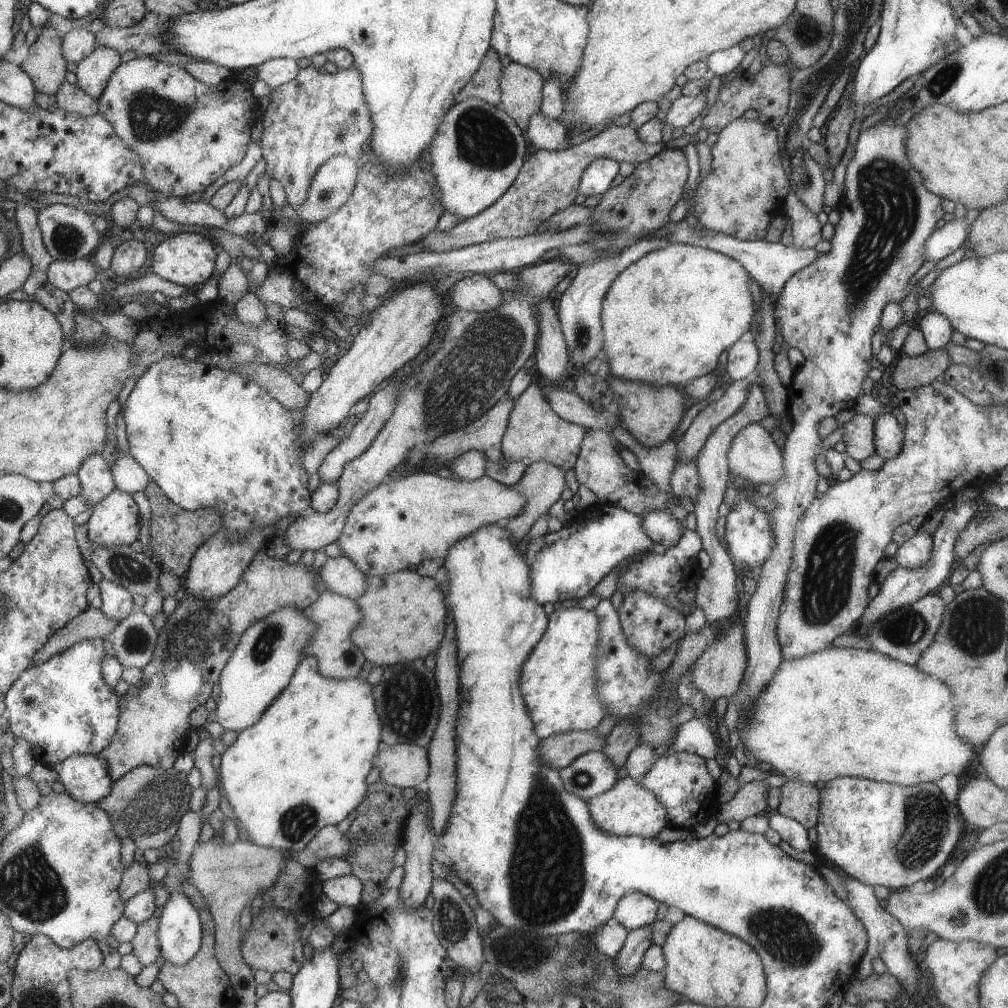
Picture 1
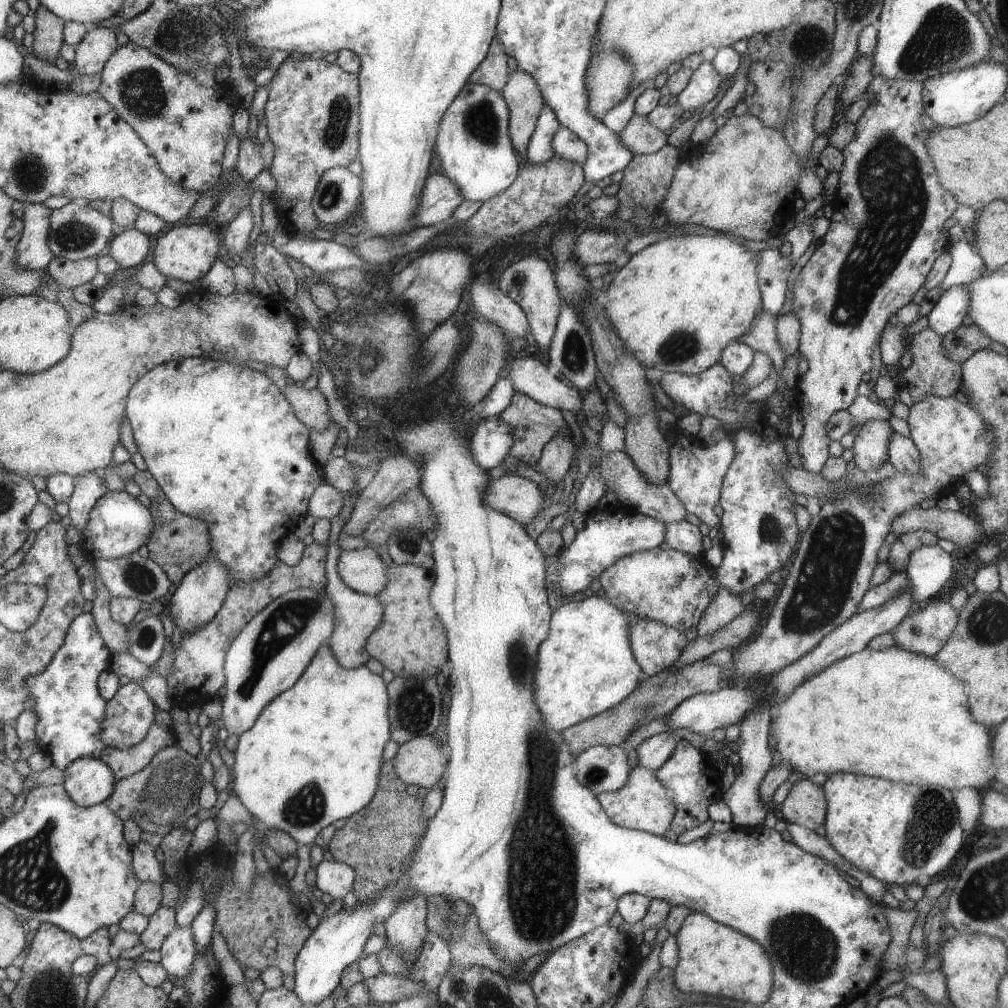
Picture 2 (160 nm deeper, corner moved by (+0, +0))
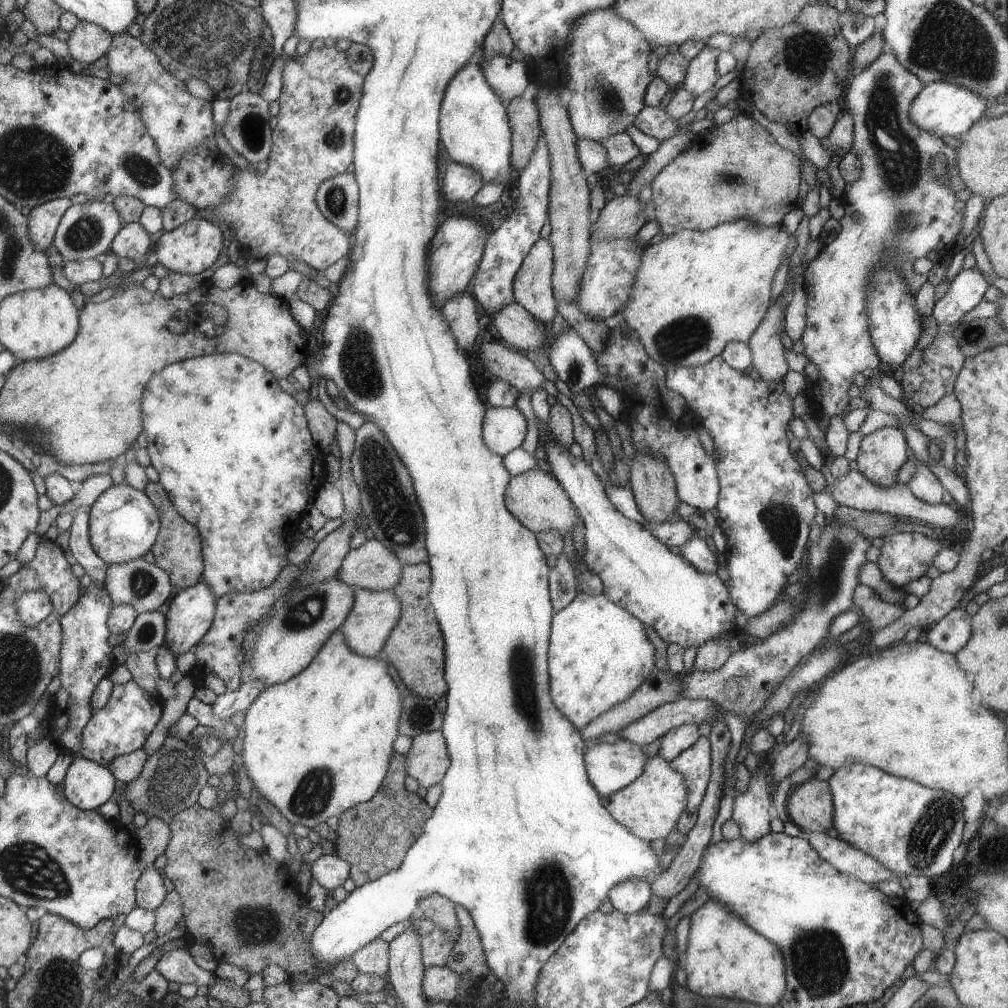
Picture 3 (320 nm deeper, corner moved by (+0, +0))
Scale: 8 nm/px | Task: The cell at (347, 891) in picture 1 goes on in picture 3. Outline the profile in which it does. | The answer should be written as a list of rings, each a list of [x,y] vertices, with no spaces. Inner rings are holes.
[[[325,851],[310,866],[311,875],[326,891],[337,888],[347,878],[349,865],[337,855]]]

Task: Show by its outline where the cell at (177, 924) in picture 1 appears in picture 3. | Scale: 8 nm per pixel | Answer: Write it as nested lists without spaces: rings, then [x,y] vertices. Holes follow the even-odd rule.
[[[188,944],[182,949],[173,949],[159,959],[156,969],[161,971],[171,982],[179,985],[197,983],[210,985],[217,982],[213,971],[203,970],[192,954],[187,949]],[[214,981],[214,983],[212,983]]]

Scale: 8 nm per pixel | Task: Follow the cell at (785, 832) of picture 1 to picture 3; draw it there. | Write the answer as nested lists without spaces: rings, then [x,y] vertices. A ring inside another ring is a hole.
[[[802,833],[802,838],[808,840],[818,855],[838,869],[840,873],[874,886],[878,882],[896,878],[895,874],[887,870],[878,860],[853,848],[844,840],[831,838],[825,833]]]

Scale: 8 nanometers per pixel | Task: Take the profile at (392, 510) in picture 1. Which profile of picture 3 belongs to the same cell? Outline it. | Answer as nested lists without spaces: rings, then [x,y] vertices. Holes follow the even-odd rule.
[[[540,465],[510,477],[504,493],[504,500],[506,508],[511,514],[535,534],[549,528],[549,530],[557,530],[563,536],[569,534],[573,524],[578,522],[575,515],[576,510],[573,508],[570,498],[565,494],[562,485],[549,474],[545,467],[540,467]]]

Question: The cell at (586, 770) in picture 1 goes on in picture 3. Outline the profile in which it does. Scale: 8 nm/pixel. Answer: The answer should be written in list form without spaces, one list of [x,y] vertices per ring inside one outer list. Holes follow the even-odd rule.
[[[619,739],[585,749],[586,773],[599,796],[613,795],[642,774],[648,757],[641,746]]]

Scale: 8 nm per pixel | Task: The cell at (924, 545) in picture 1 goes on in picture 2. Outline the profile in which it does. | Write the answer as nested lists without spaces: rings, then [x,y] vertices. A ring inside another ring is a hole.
[[[936,544],[919,547],[910,555],[904,572],[908,576],[913,606],[919,606],[939,592],[952,576],[953,563],[949,553]]]

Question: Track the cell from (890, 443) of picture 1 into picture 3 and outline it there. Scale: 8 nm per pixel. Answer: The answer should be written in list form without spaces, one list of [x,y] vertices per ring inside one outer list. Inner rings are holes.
[[[913,456],[917,470],[911,480],[906,484],[911,494],[920,501],[930,505],[939,505],[942,502],[942,496],[945,493],[943,485],[937,480],[937,477],[921,461],[917,461]]]

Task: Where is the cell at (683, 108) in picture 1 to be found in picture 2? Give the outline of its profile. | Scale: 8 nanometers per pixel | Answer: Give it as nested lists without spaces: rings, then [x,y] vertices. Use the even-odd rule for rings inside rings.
[[[704,60],[692,70],[686,85],[673,98],[683,110],[695,110],[707,104],[718,91],[722,76],[713,68],[712,62]]]

